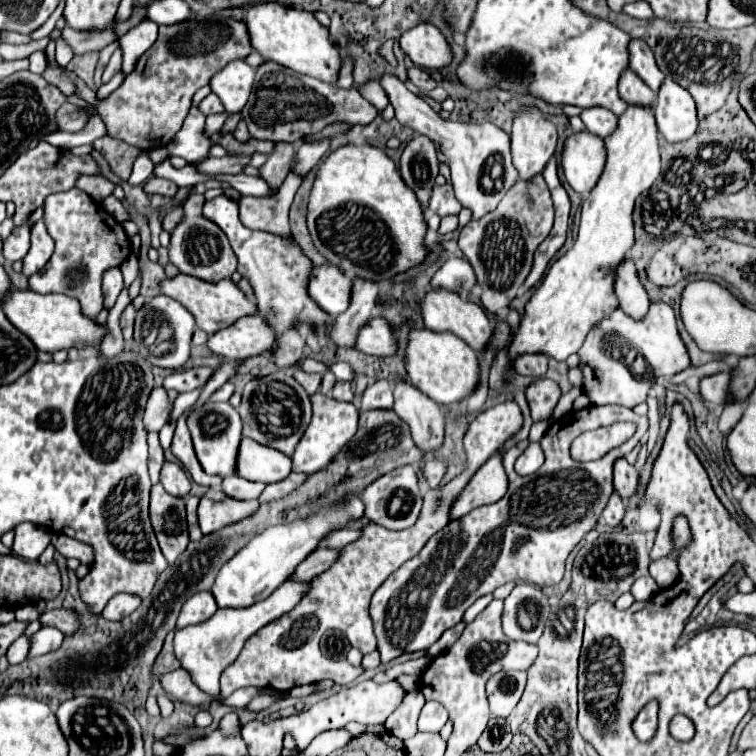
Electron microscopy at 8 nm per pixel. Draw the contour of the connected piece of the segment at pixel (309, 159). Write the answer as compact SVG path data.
M327 141L303 143L295 151L295 167L293 167L293 173L299 175L301 179L305 179L309 175L309 171L317 165L317 161L327 153L327 149L329 149L329 143Z

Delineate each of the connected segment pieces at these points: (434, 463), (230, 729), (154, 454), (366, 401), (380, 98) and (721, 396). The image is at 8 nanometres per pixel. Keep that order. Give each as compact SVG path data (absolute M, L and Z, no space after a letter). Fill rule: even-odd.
M431 459L431 461L423 463L423 475L427 479L427 485L433 489L441 483L441 479L445 477L445 471L447 471L445 459Z
M227 713L227 715L219 721L219 731L223 731L225 735L235 735L237 731L241 731L239 717L237 717L235 713Z
M149 433L149 475L151 475L151 481L153 483L159 483L159 471L165 463L165 455L163 455L163 449L159 445L159 437L157 433Z
M381 379L365 389L363 399L361 399L361 411L391 409L391 407L393 407L393 389L389 381Z
M369 81L369 83L365 83L365 95L367 95L367 101L369 103L373 103L379 111L383 111L385 107L387 107L387 103L389 103L389 99L387 99L387 95L385 95L385 91L377 85L377 83L373 83L373 81Z
M715 373L711 377L703 377L699 383L699 393L705 401L719 403L719 405L731 405L731 395L727 393L729 375L727 373Z

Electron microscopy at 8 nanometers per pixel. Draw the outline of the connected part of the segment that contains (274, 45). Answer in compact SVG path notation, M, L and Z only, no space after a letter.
M277 1L269 3L249 3L243 15L251 47L259 51L267 61L289 67L301 75L321 79L325 83L335 83L341 69L341 55L337 47L329 41L329 31L317 23L317 19L301 9L281 5Z

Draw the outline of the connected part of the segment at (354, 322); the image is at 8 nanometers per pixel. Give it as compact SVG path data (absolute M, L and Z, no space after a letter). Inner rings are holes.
M351 277L353 283L353 299L349 303L349 309L335 317L331 339L341 347L351 347L355 343L357 331L373 317L375 311L375 299L379 293L379 287L375 281L361 281L361 277Z

